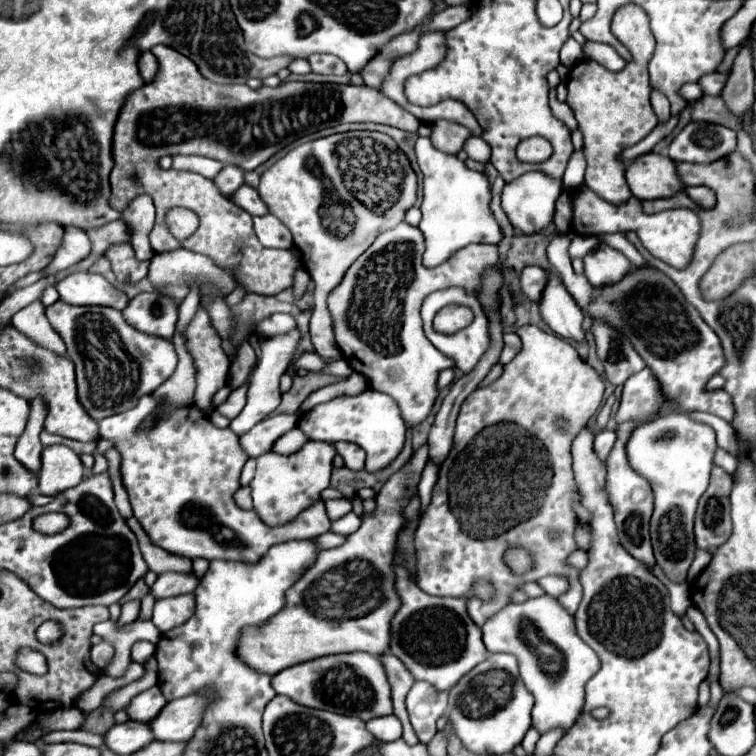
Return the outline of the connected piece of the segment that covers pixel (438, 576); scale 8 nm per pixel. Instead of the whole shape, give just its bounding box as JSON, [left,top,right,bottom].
[414,326,604,626]

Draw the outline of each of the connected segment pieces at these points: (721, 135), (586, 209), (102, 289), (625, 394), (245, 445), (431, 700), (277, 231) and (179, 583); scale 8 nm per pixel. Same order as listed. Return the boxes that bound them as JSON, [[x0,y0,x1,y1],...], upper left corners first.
[[668,122,736,164],[572,186,644,236],[56,272,128,310],[614,368,666,424],[238,414,298,458],[406,682,448,744],[254,214,292,248],[150,572,200,598]]

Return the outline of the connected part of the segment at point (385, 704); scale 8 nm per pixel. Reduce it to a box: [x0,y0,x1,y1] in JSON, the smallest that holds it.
[272,652,394,722]

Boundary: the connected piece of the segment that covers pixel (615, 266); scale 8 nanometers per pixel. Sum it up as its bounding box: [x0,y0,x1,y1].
[582,244,632,286]

